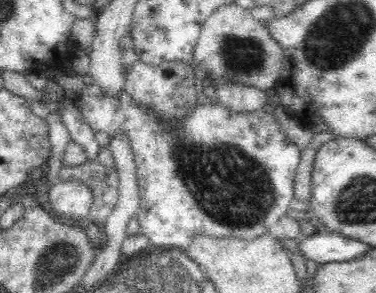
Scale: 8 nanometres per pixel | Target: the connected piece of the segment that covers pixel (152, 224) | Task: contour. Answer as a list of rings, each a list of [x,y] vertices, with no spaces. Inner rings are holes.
[[[93,81],[93,84],[86,86],[81,95],[77,97],[77,105],[81,107],[81,114],[83,118],[87,120],[89,126],[94,129],[94,131],[105,131],[107,135],[113,137],[119,129],[127,136],[130,141],[137,166],[137,183],[138,190],[140,193],[140,204],[139,209],[136,213],[136,219],[139,223],[138,232],[147,236],[148,248],[177,248],[180,250],[185,250],[191,245],[192,239],[195,236],[209,236],[211,238],[226,238],[226,237],[237,237],[239,239],[251,241],[256,237],[267,234],[269,228],[285,216],[290,210],[290,203],[294,199],[294,183],[296,171],[300,162],[300,152],[295,143],[291,142],[287,135],[283,134],[279,130],[279,125],[275,122],[274,115],[271,110],[261,109],[261,111],[255,111],[255,113],[234,113],[230,111],[227,107],[221,105],[221,102],[217,101],[215,105],[199,105],[195,109],[191,109],[189,117],[182,121],[182,124],[177,124],[173,122],[163,122],[163,120],[157,120],[154,117],[151,109],[142,109],[138,107],[131,96],[127,92],[123,93],[118,98],[113,98],[113,96],[103,96],[103,92],[99,90],[99,86]]]

